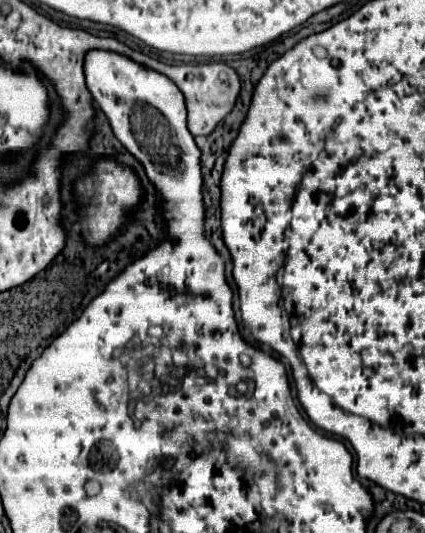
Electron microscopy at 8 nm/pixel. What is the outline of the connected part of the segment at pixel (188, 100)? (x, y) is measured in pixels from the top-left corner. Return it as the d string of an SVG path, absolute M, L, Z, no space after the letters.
M135 51L135 55L131 55L131 59L135 59L137 63L151 67L159 73L165 73L185 95L185 103L187 108L187 126L193 135L209 135L215 125L231 111L231 107L235 105L235 99L239 95L239 77L237 73L225 65L225 63L205 63L205 65L163 65L157 59L151 59L149 55Z

